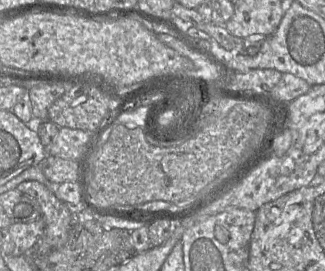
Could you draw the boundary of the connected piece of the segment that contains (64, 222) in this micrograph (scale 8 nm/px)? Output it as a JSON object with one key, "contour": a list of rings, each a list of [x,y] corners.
{"contour":[[[24,181],[17,186],[17,190],[35,200],[41,209],[45,229],[38,247],[46,249],[62,247],[68,238],[73,209],[78,208],[72,208],[60,201],[52,190],[37,181]]]}

